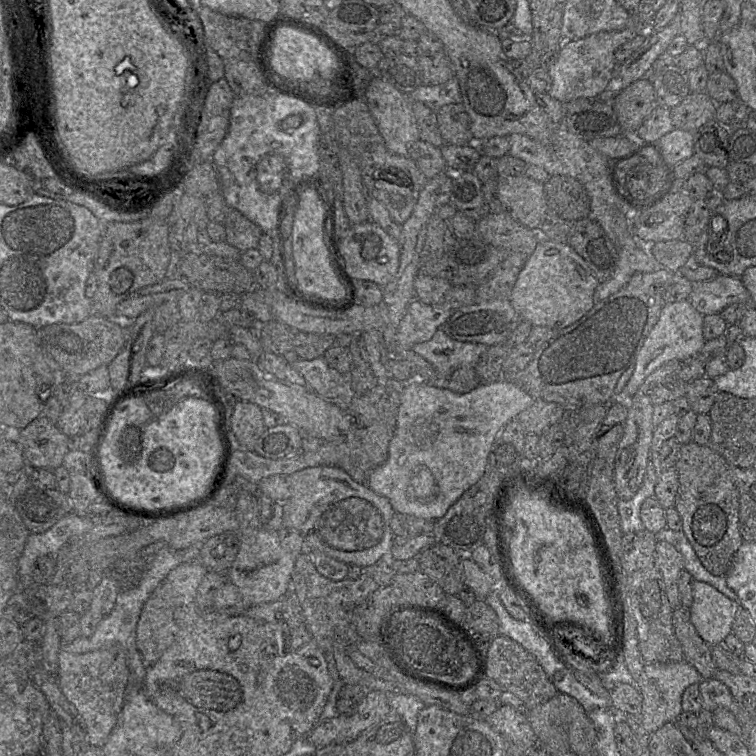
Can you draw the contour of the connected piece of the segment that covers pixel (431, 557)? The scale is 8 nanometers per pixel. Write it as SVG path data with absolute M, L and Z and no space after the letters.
M437 542L417 558L420 571L434 579L447 595L458 595L465 585L462 554Z

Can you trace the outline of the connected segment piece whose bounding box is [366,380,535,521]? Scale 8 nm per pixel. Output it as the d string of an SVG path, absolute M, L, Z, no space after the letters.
M422 380L406 383L398 410L397 426L389 443L387 460L374 468L366 479L367 486L386 497L395 512L438 520L448 509L476 484L488 469L488 455L504 426L535 399L513 381L500 380L480 383L467 393L455 393Z

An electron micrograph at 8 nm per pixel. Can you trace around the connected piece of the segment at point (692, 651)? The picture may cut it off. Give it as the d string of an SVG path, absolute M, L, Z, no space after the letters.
M682 606L673 610L672 623L685 661L698 671L702 679L714 678L718 669L712 660L711 646L698 635L690 619L689 608Z

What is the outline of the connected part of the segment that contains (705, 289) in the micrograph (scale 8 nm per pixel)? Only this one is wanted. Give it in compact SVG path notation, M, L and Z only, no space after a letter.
M718 275L714 280L692 284L689 301L703 316L719 314L732 304L752 305L740 277Z

